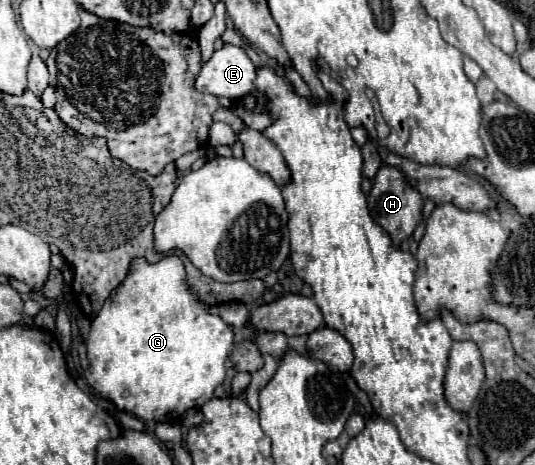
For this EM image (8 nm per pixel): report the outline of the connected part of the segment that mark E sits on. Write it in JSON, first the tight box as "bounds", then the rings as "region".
{"bounds":[196,45,256,99],"region":[[[224,45],[214,51],[208,63],[196,77],[196,89],[216,97],[240,99],[254,89],[256,67],[244,53],[234,45]]]}

